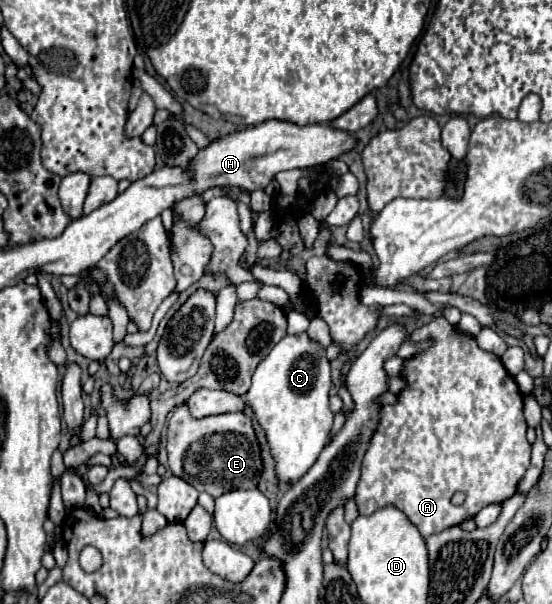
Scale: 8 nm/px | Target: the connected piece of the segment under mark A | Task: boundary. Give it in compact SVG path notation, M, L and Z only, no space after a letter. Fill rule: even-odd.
M442 314L434 316L428 324L416 328L412 334L410 334L410 342L416 344L416 342L426 342L426 340L432 340L432 344L426 348L426 350L420 350L416 352L414 356L406 358L404 360L404 368L402 368L402 374L406 378L406 386L400 390L398 394L398 402L392 404L392 406L382 406L380 410L380 422L370 438L370 444L368 444L368 450L362 458L362 476L360 476L360 482L358 482L358 488L356 488L356 504L358 504L358 510L360 514L368 516L368 514L374 514L376 510L384 508L384 506L394 506L398 508L400 512L406 514L406 518L418 528L418 532L426 538L430 534L436 534L436 532L442 532L442 530L448 530L452 526L458 526L462 524L464 520L476 516L484 506L488 504L494 504L494 502L504 502L508 500L512 494L516 494L518 490L518 482L520 478L524 476L524 472L528 470L530 466L530 442L526 440L526 420L524 420L524 396L516 384L516 380L506 372L502 360L492 354L492 352L484 352L478 344L476 344L476 338L470 336L470 334L464 334L458 326L450 324ZM454 492L464 492L466 494L466 500L460 504L460 506L454 506L452 504L452 496Z

